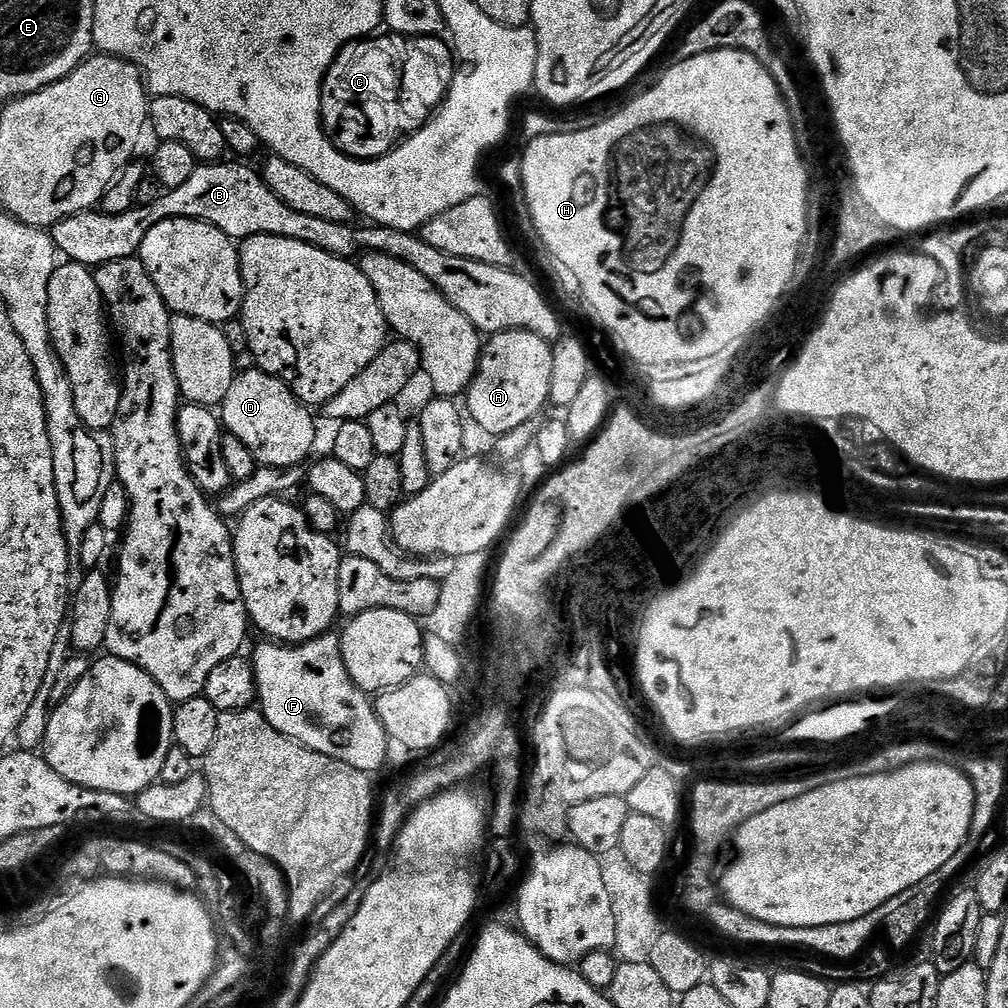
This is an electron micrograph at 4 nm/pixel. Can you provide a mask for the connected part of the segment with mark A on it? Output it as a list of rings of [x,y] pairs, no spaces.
[[[523,330],[498,332],[487,337],[466,393],[468,412],[482,431],[497,438],[522,426],[522,422],[539,417],[539,412],[549,403],[552,347],[538,334]]]

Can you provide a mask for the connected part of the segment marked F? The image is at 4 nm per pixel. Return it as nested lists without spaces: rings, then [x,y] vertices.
[[[329,630],[316,640],[304,644],[285,646],[279,642],[260,642],[256,653],[250,656],[252,669],[256,672],[256,694],[258,707],[265,718],[282,735],[297,740],[302,746],[330,758],[338,758],[354,770],[369,774],[376,771],[388,760],[390,737],[385,732],[380,717],[376,715],[369,693],[363,692],[350,678],[344,660],[340,656],[340,637]]]

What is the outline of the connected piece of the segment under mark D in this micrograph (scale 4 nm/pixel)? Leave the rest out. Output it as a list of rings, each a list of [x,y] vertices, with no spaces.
[[[255,366],[249,368],[249,372],[244,372],[244,370],[237,371],[236,377],[230,382],[230,390],[226,390],[226,398],[224,399],[224,403],[219,405],[218,408],[218,415],[222,421],[223,427],[226,429],[227,435],[238,438],[238,442],[242,442],[242,446],[246,446],[246,450],[250,450],[252,459],[257,465],[266,468],[289,468],[295,464],[303,465],[305,463],[304,459],[311,454],[312,447],[316,444],[316,420],[312,417],[313,409],[309,407],[309,405],[303,404],[303,402],[301,402],[301,400],[298,399],[292,391],[290,391],[288,385],[283,384],[277,376],[266,374]]]

